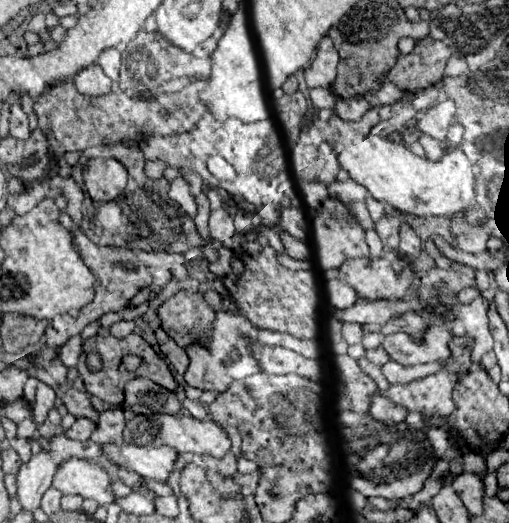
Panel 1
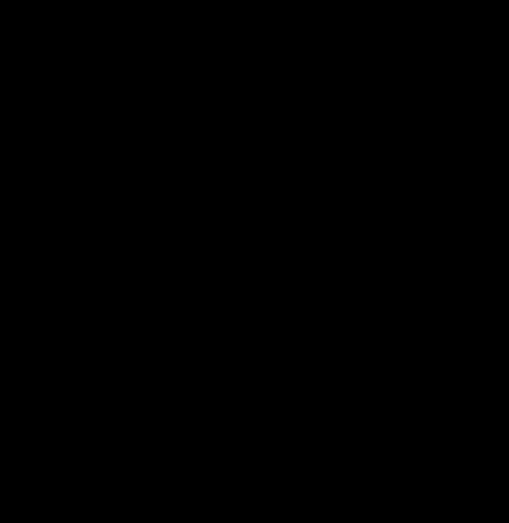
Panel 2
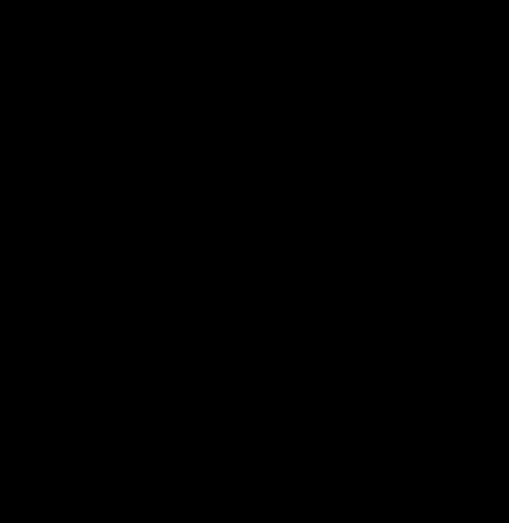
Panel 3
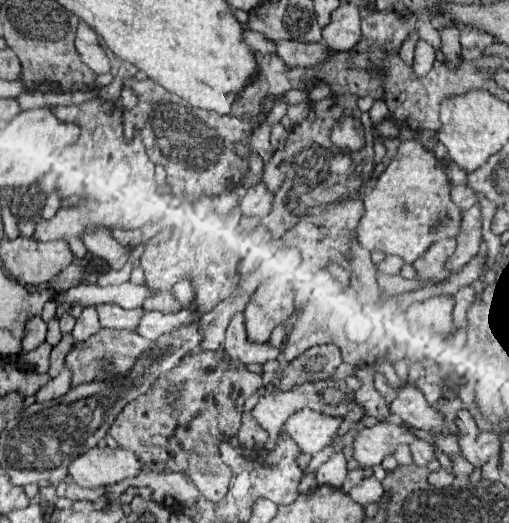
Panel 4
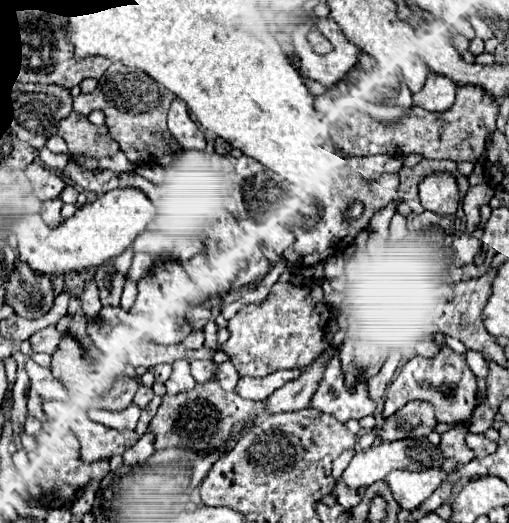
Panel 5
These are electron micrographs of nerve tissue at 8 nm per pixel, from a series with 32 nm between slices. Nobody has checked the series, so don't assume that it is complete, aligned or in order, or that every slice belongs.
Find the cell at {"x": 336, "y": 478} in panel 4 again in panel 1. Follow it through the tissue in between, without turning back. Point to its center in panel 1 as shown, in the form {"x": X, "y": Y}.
{"x": 132, "y": 503}

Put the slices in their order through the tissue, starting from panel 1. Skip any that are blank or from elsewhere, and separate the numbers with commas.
1, 5, 4

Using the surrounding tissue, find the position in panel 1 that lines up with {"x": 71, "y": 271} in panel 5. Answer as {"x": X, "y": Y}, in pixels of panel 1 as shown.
{"x": 424, "y": 211}

